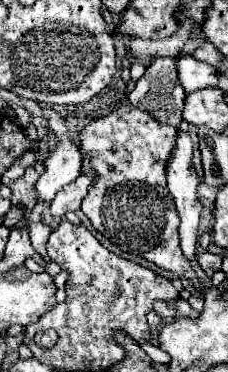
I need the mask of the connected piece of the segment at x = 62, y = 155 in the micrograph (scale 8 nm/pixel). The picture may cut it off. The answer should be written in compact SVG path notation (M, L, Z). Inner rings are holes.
M38 103L42 109L42 115L46 123L52 127L56 135L56 145L50 151L48 159L44 161L46 171L40 175L36 183L36 193L40 201L50 201L54 195L68 183L72 183L82 173L82 153L76 143L70 139L70 131L66 125L66 119L62 119L56 111L52 111L48 105Z

